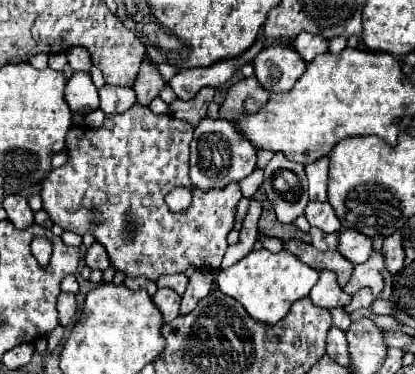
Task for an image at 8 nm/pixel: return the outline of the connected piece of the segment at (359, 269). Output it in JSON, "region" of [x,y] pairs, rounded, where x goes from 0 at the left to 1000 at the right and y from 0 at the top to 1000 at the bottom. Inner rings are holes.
{"region":[[[896,674],[887,701],[853,711],[853,733],[848,733],[843,754],[829,765],[829,781],[853,786],[882,765],[896,775],[901,797],[935,802],[945,786],[945,738],[930,722],[920,674]]]}

